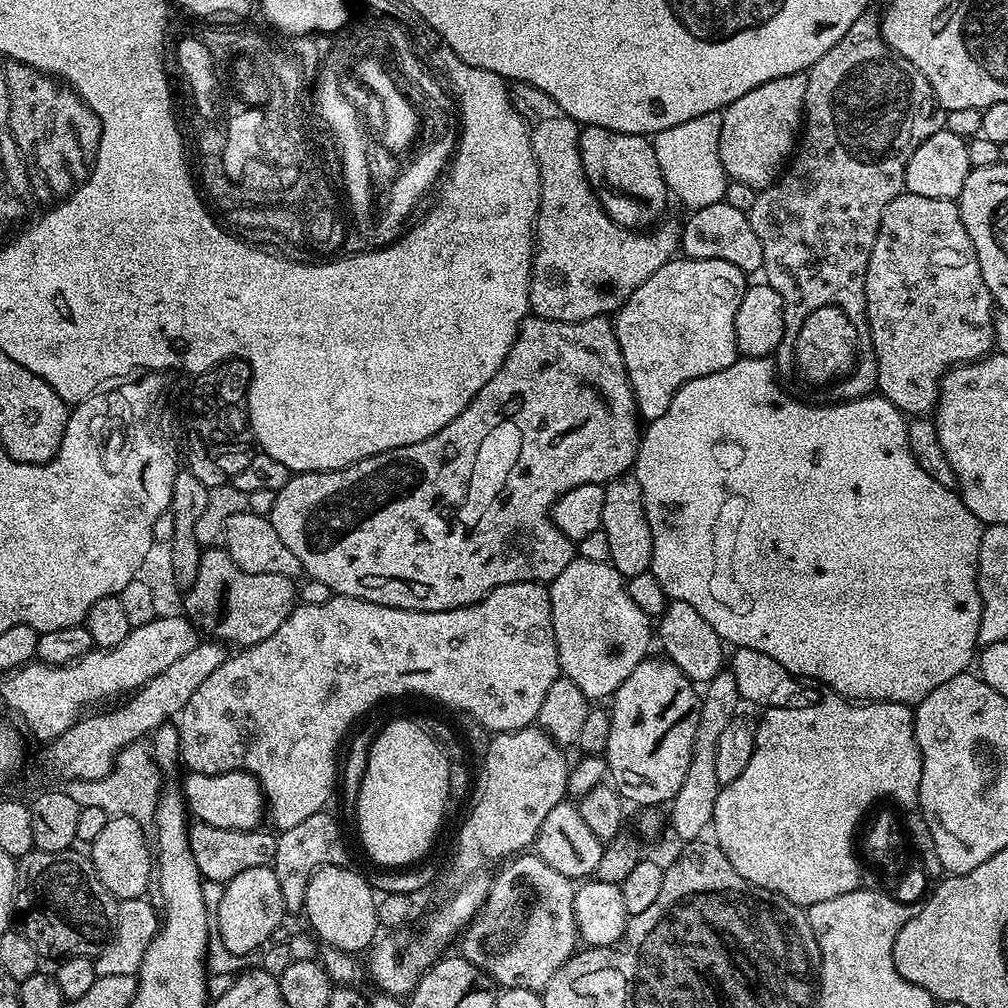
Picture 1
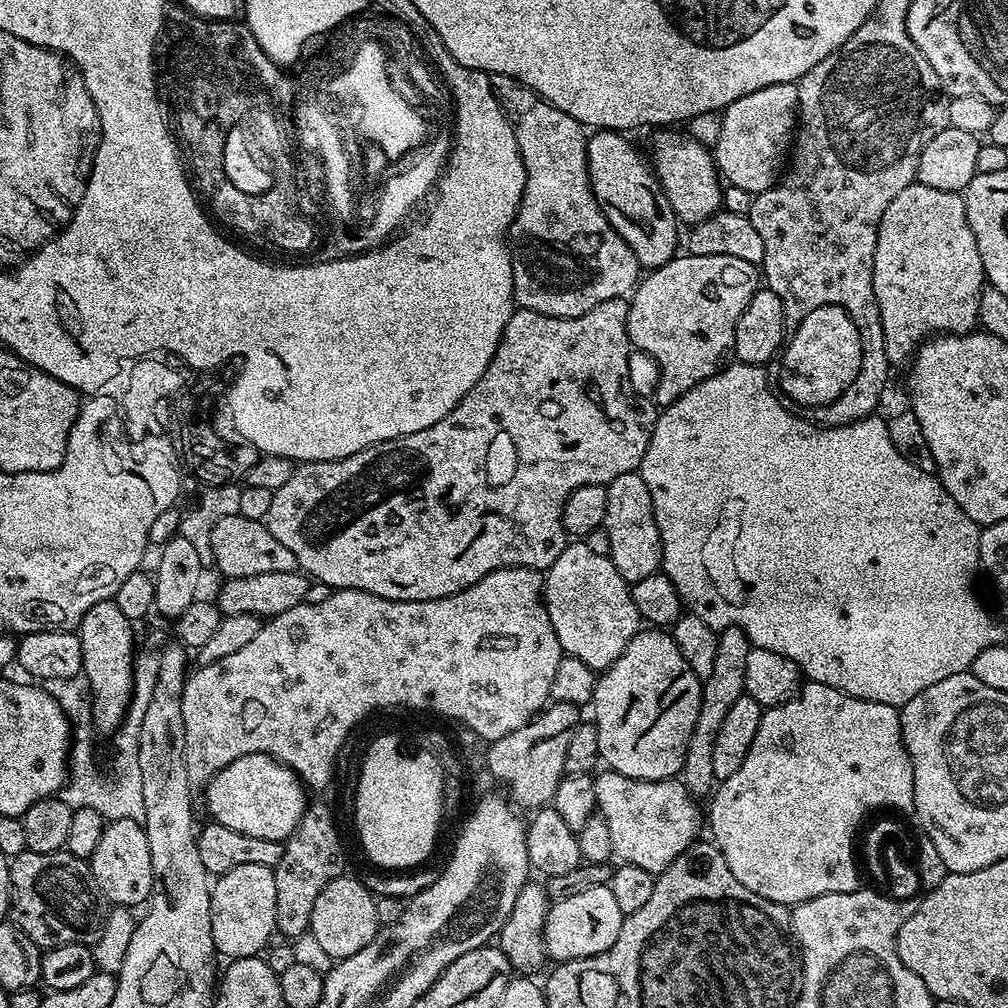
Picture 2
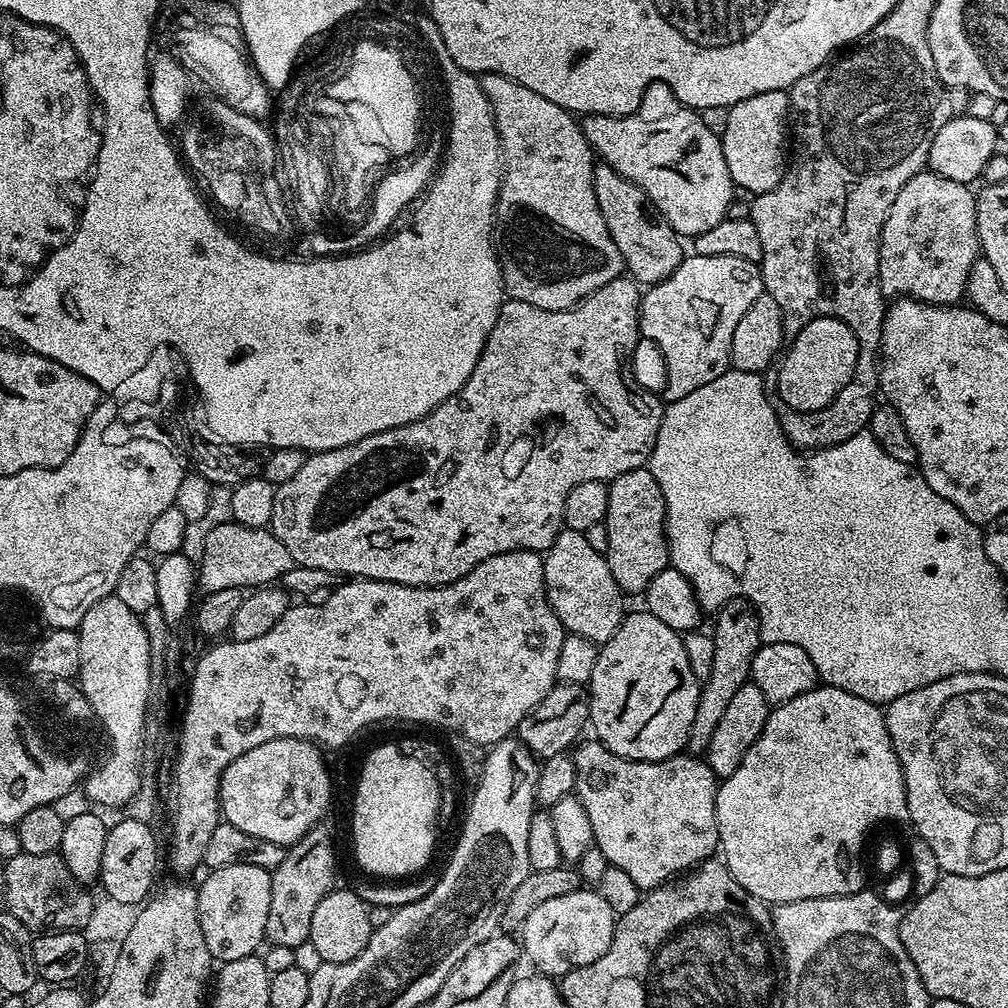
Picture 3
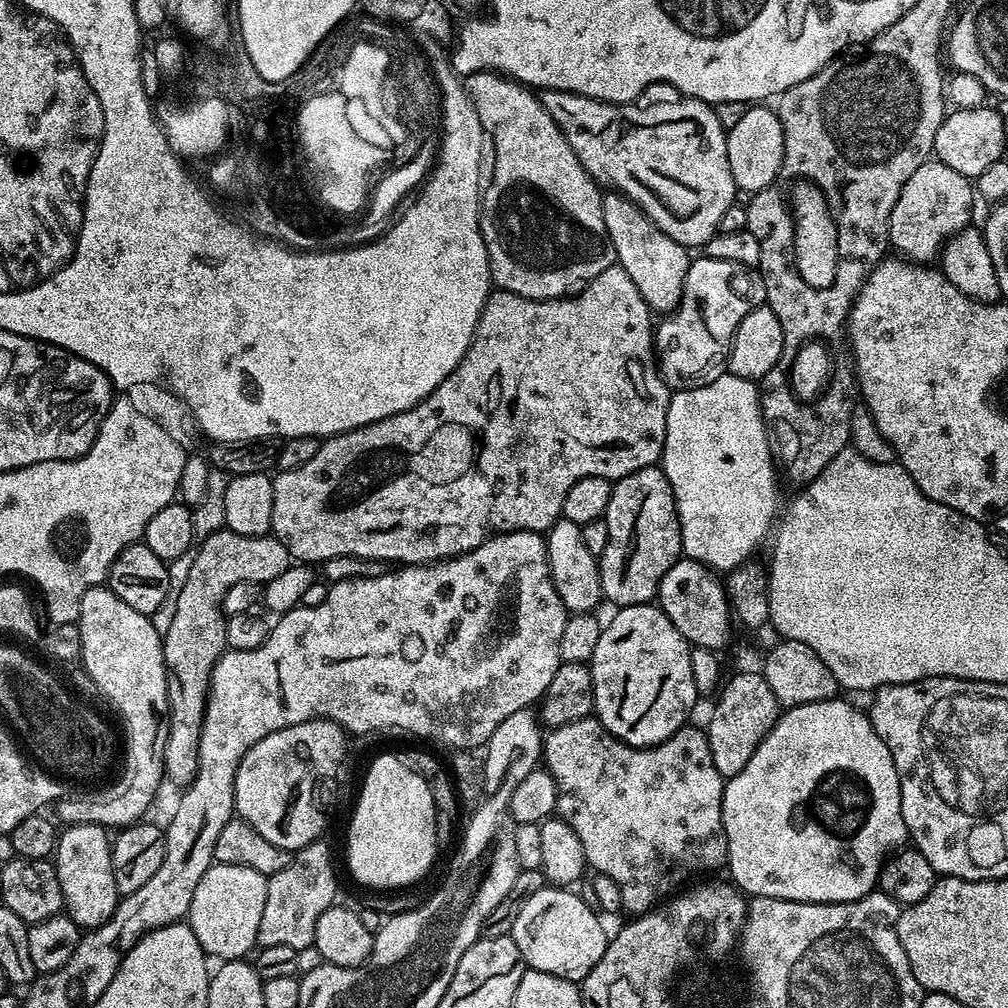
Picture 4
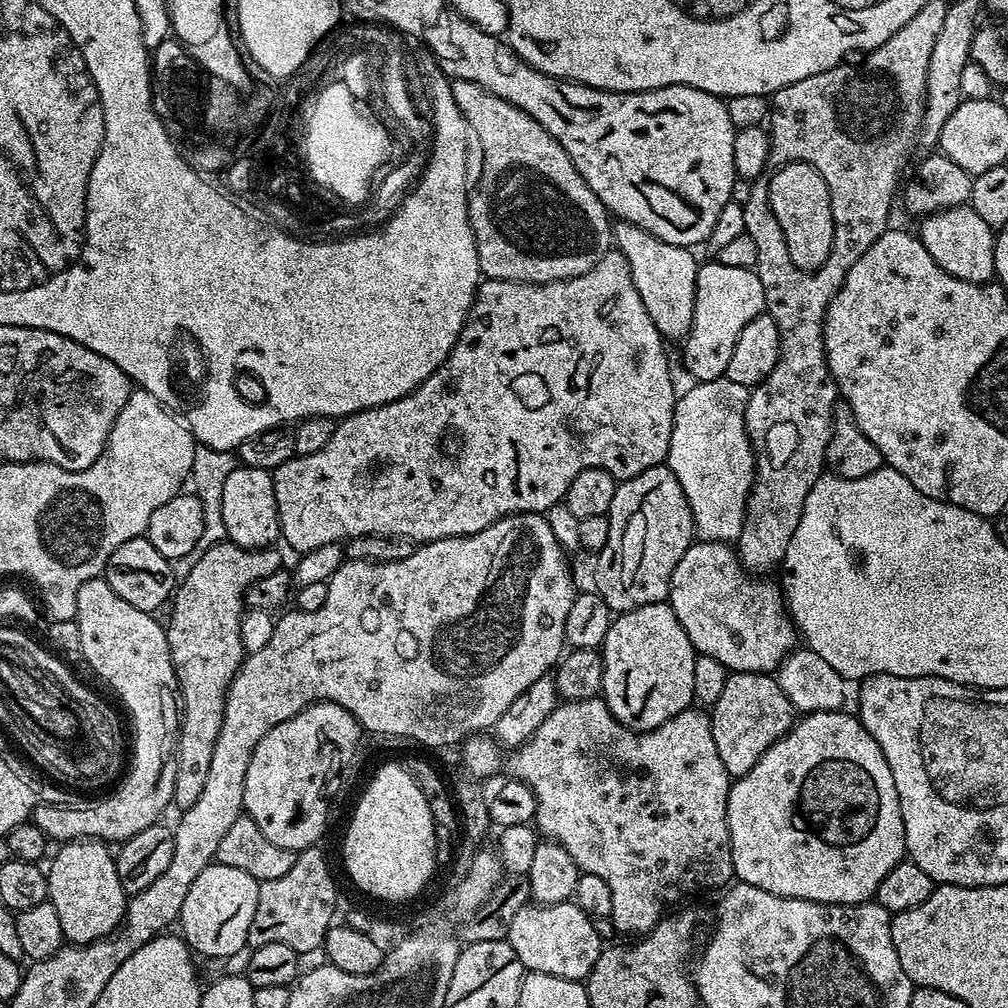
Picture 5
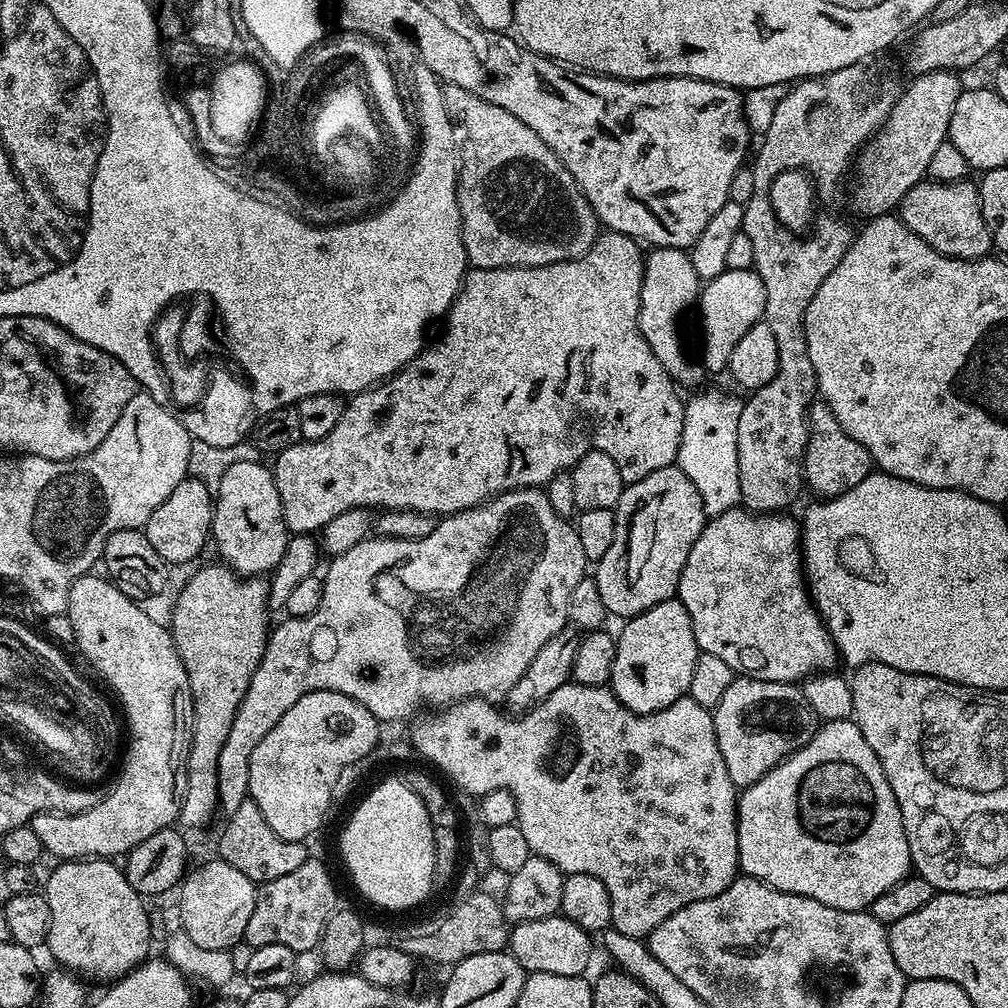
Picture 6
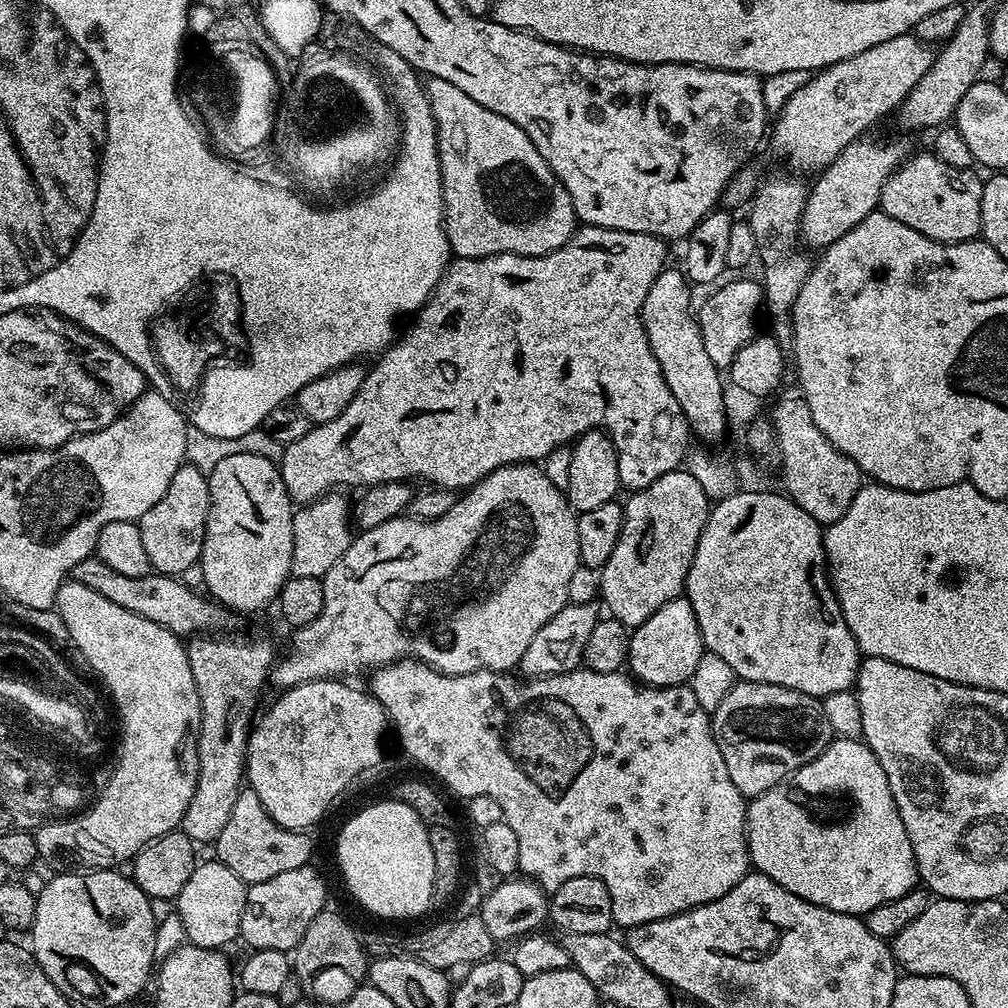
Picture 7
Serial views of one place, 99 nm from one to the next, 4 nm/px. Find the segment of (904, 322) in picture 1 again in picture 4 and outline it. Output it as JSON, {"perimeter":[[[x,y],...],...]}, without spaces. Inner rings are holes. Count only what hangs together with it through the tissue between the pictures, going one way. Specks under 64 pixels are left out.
{"perimeter":[[[929,158],[918,166],[918,170],[914,170],[914,174],[910,174],[906,186],[902,186],[902,194],[898,194],[898,202],[894,202],[888,227],[889,245],[897,248],[903,259],[931,265],[944,245],[963,228],[969,227],[972,200],[974,184],[969,177],[958,174],[958,170],[946,166],[946,162]]]}

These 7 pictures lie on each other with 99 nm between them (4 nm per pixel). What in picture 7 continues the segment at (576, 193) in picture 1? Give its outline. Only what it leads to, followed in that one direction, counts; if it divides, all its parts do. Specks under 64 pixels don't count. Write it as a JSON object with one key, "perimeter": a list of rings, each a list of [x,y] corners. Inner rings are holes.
{"perimeter":[[[431,77],[427,81],[426,91],[430,102],[430,110],[434,114],[434,122],[436,123],[440,173],[442,174],[442,186],[444,187],[442,190],[444,229],[446,230],[451,255],[461,260],[466,258],[486,258],[494,254],[541,256],[542,254],[550,254],[563,246],[577,230],[576,211],[570,202],[570,194],[566,194],[566,186],[562,186],[562,182],[558,182],[554,170],[550,170],[546,158],[542,158],[542,154],[538,154],[538,146],[534,146],[534,142],[530,142],[526,130],[522,130],[522,126],[514,126],[514,122],[510,122],[510,118],[502,118],[502,114],[494,114],[494,110],[486,110],[478,102],[474,102],[474,98],[470,98],[470,94],[462,94],[462,90],[458,90],[458,86],[454,86],[454,82],[446,82],[446,78]]]}

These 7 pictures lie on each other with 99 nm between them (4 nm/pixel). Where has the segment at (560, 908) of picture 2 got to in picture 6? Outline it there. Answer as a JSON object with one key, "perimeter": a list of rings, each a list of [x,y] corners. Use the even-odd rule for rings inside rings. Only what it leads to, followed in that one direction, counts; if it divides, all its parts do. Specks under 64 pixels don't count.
{"perimeter":[[[562,915],[538,918],[515,925],[510,932],[510,951],[525,973],[566,974],[584,976],[592,960],[593,937],[582,926],[570,922]]]}

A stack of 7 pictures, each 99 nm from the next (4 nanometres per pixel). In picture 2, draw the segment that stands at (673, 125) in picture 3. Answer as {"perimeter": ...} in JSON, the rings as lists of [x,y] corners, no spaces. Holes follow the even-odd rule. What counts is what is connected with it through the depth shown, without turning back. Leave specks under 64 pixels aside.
{"perimeter":[[[660,130],[652,140],[650,163],[677,221],[691,226],[710,218],[722,208],[722,177],[716,171],[713,153],[699,140],[680,130]]]}

